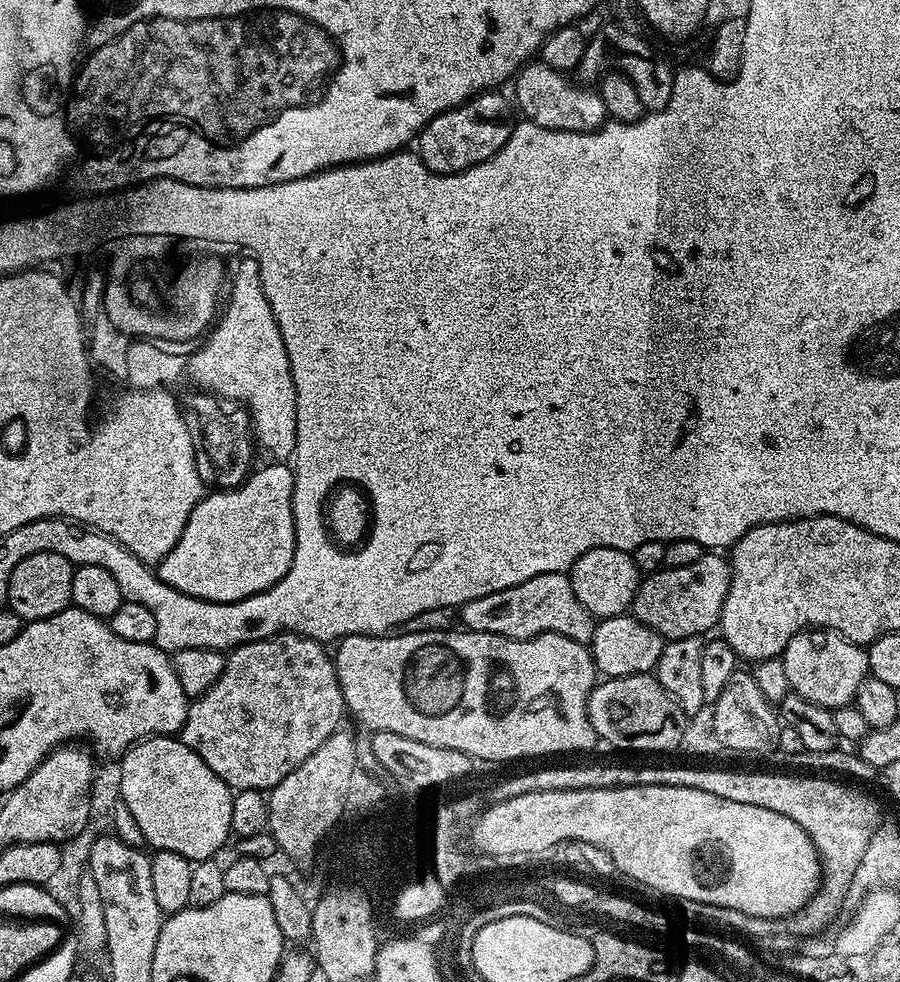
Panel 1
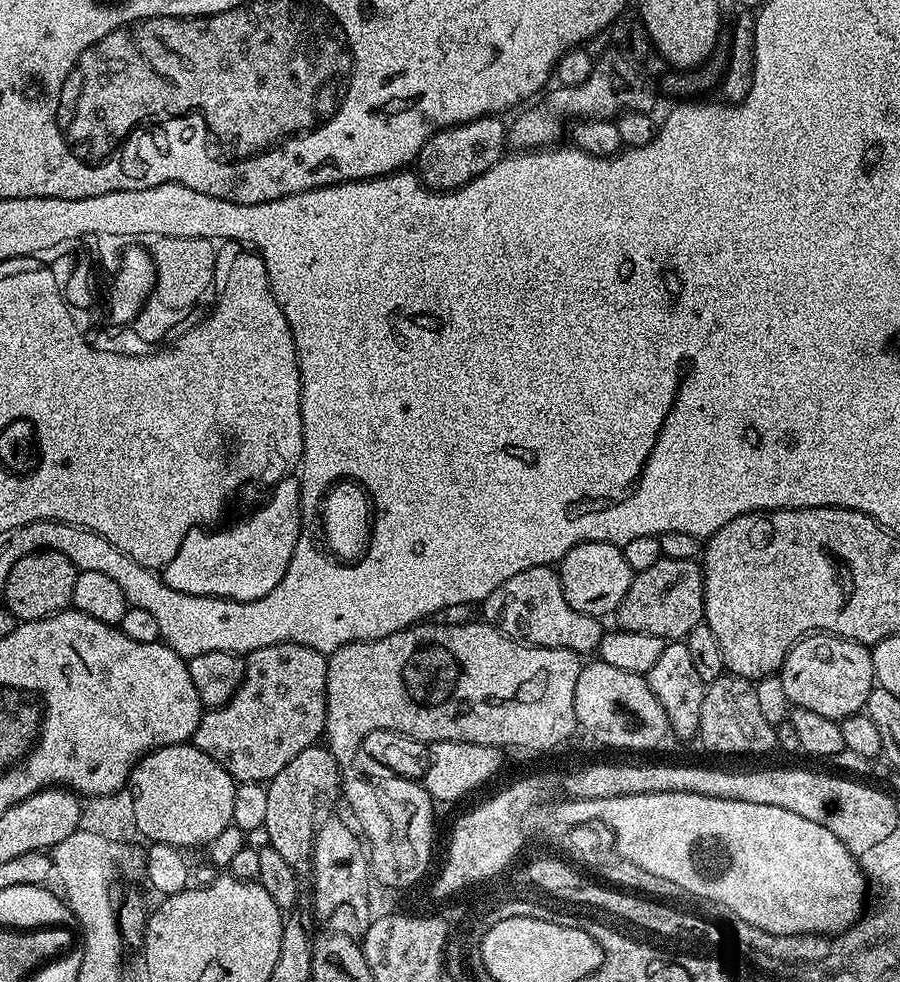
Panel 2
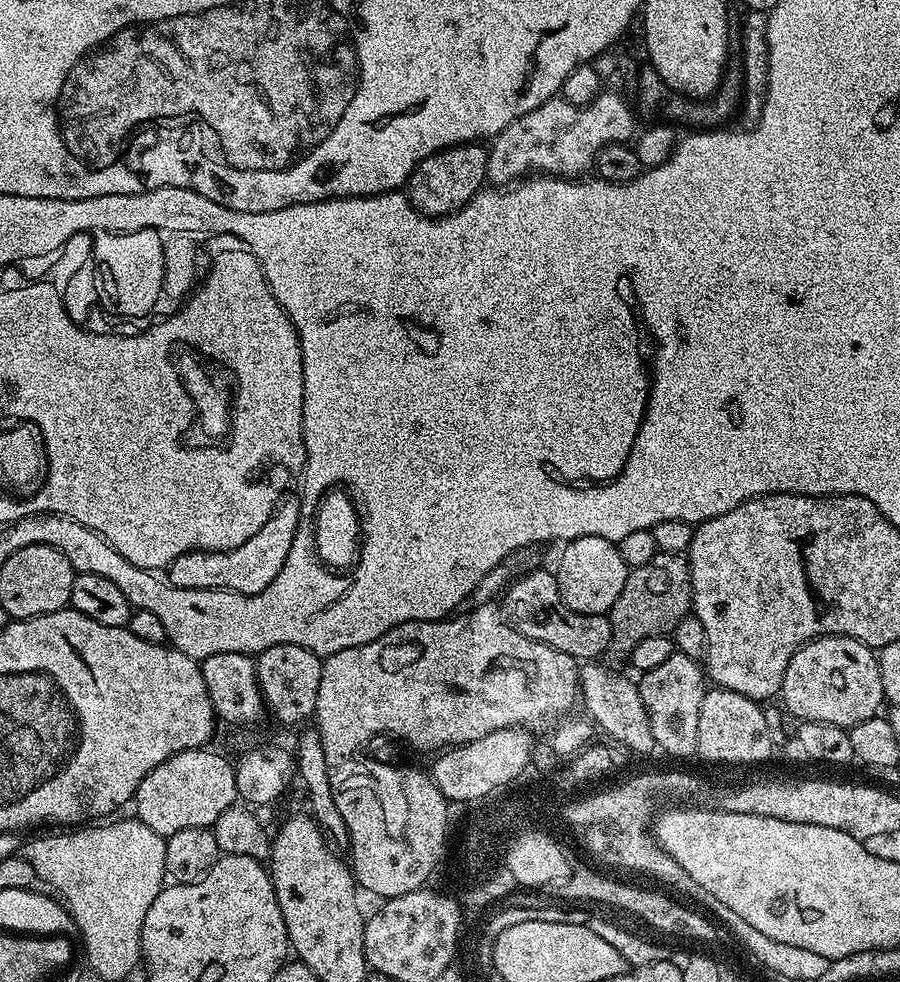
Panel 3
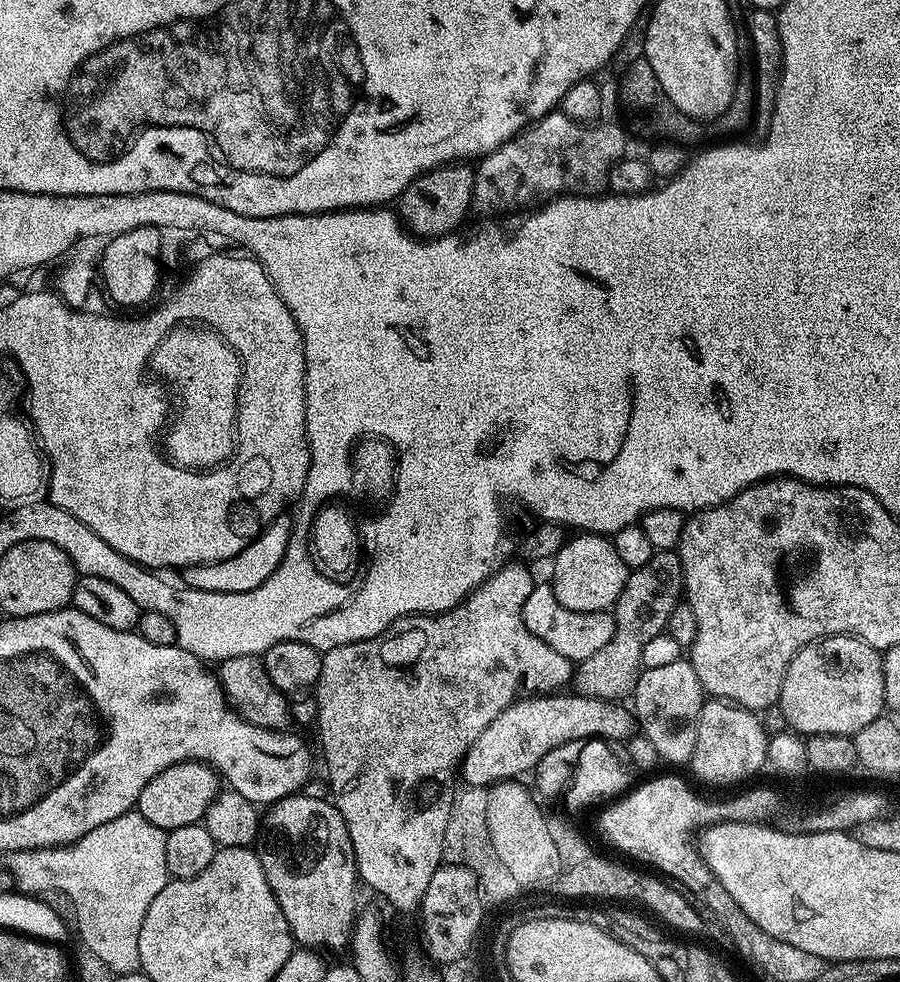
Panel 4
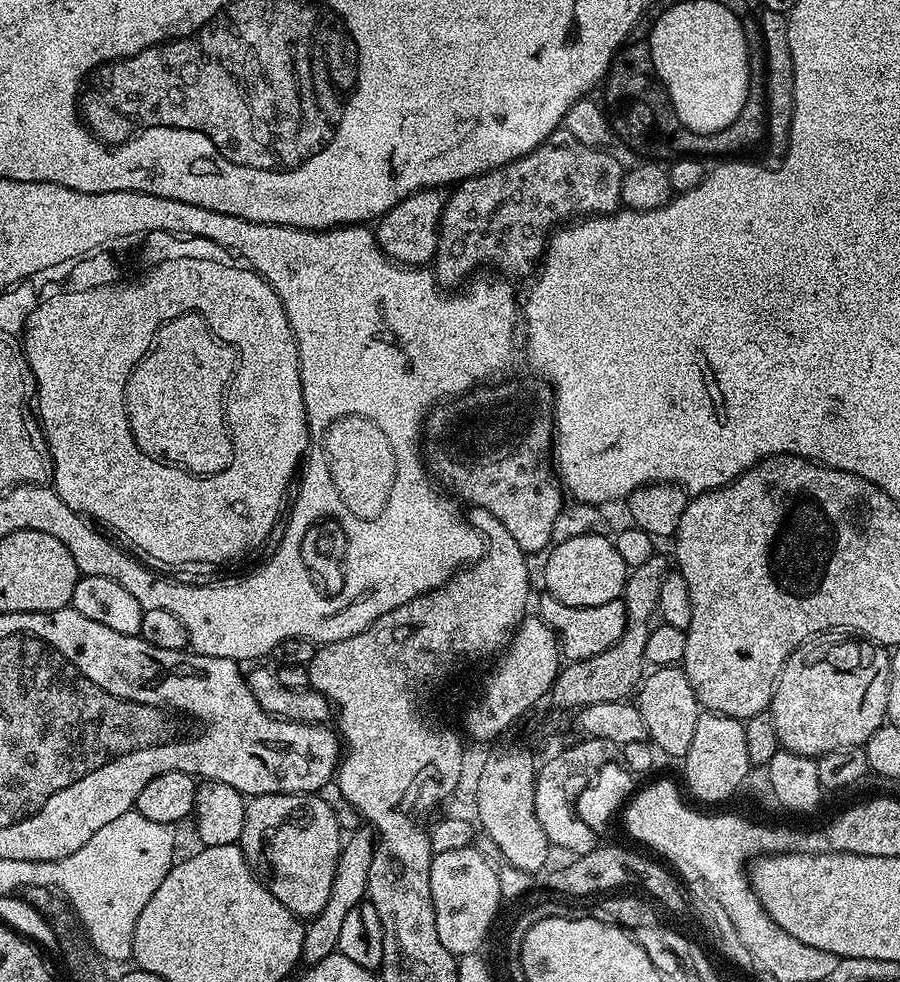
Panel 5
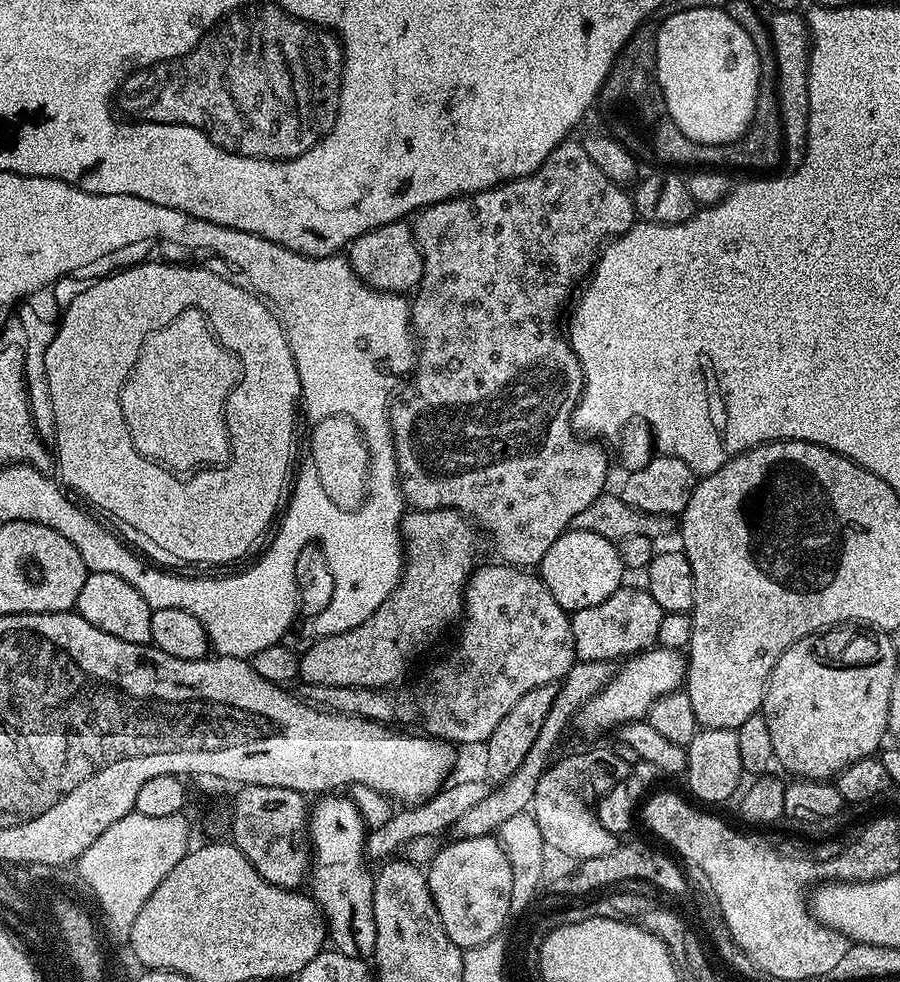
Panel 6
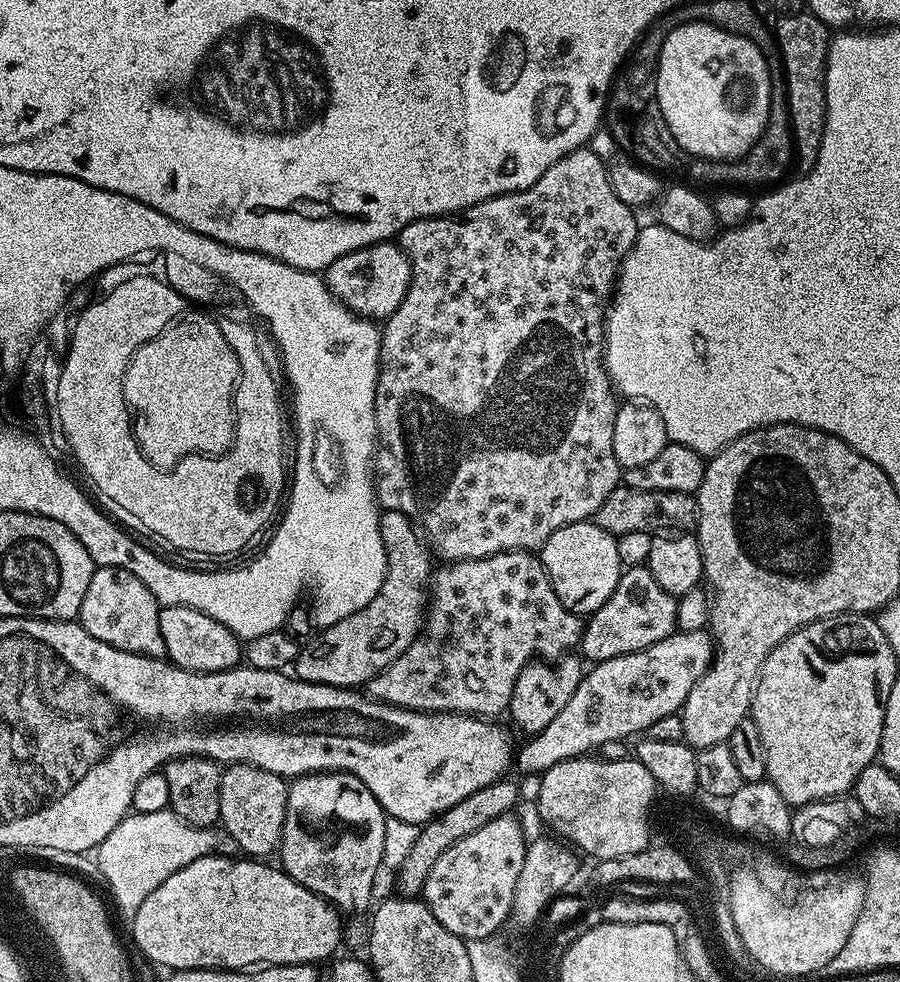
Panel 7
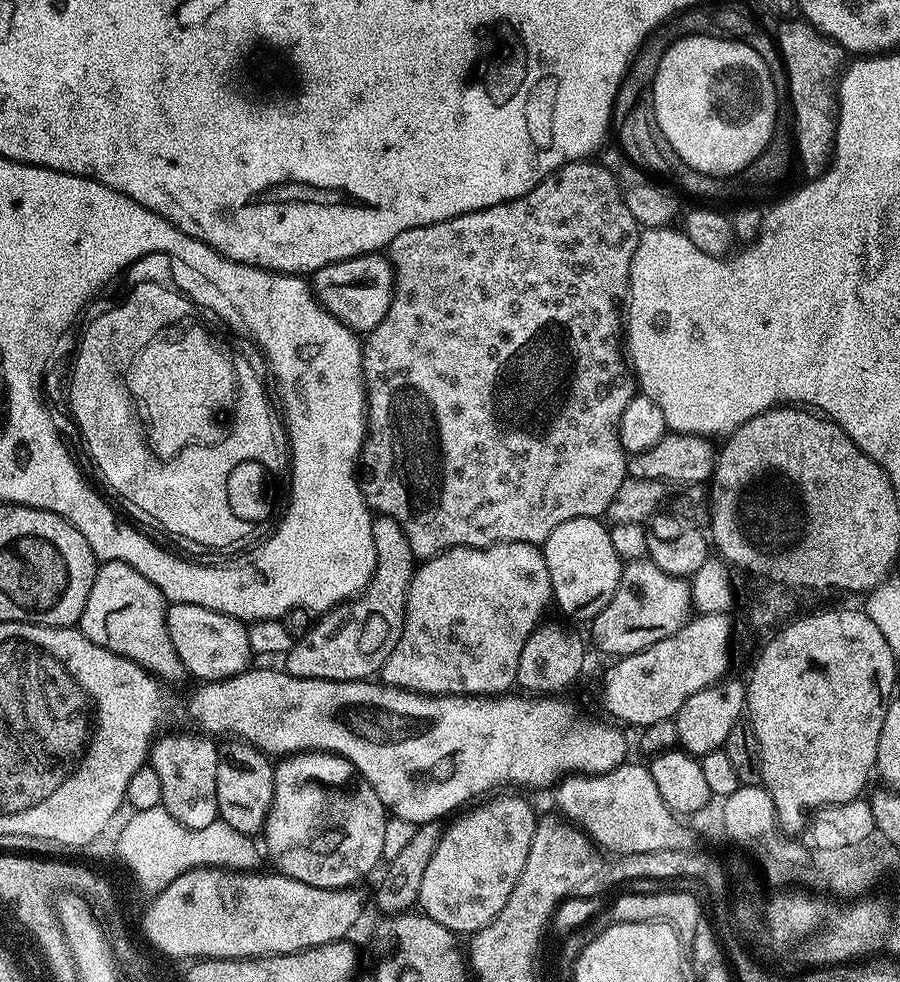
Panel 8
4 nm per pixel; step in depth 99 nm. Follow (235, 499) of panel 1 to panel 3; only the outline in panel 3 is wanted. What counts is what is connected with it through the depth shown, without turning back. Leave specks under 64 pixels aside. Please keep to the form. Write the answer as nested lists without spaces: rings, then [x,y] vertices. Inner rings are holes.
[[[294,496],[287,497],[249,542],[244,542],[230,552],[187,552],[180,555],[169,565],[166,578],[175,588],[180,589],[218,589],[244,595],[260,593],[282,570],[299,521],[300,501]]]

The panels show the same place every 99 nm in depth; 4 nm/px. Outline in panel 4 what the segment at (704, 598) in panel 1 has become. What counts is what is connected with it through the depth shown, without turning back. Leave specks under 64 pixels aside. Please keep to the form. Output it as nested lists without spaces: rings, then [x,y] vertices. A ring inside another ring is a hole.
[[[653,551],[646,566],[638,566],[629,571],[626,586],[618,594],[614,605],[616,629],[614,638],[590,658],[575,665],[570,684],[579,695],[593,696],[595,700],[623,701],[631,697],[642,671],[642,650],[650,638],[665,631],[674,606],[681,599],[684,590],[684,571],[679,551]]]

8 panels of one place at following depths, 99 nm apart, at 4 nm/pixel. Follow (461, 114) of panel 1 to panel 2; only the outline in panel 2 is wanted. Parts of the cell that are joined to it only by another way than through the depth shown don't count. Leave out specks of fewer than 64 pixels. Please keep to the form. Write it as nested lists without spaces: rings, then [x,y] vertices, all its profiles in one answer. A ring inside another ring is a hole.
[[[499,115],[483,116],[431,136],[414,161],[424,187],[434,192],[452,192],[498,163],[506,155],[506,124],[500,120]]]

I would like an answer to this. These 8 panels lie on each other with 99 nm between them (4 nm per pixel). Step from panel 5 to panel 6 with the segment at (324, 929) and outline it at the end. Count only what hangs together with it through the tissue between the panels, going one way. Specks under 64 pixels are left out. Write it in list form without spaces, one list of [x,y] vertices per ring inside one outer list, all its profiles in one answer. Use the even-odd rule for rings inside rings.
[[[487,779],[484,780],[460,780],[457,784],[449,783],[439,792],[435,792],[423,804],[401,807],[399,809],[401,812],[394,813],[385,824],[380,824],[373,832],[371,829],[367,833],[364,842],[367,859],[384,862],[393,854],[399,853],[396,851],[399,850],[400,844],[408,844],[411,840],[420,840],[423,836],[436,836],[439,832],[447,833],[454,822],[458,822],[458,818],[462,818],[462,814],[466,814],[476,803],[482,802],[482,798],[486,798],[486,794],[492,792],[493,785]]]

